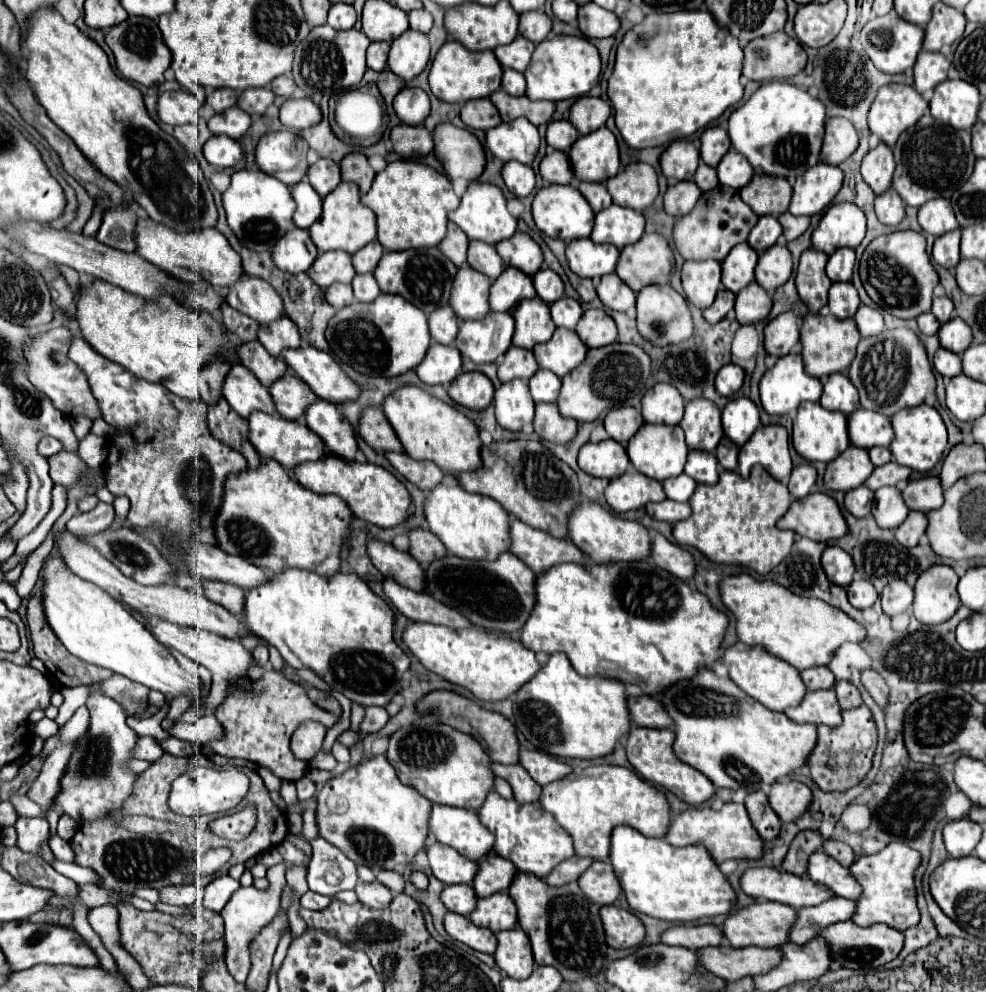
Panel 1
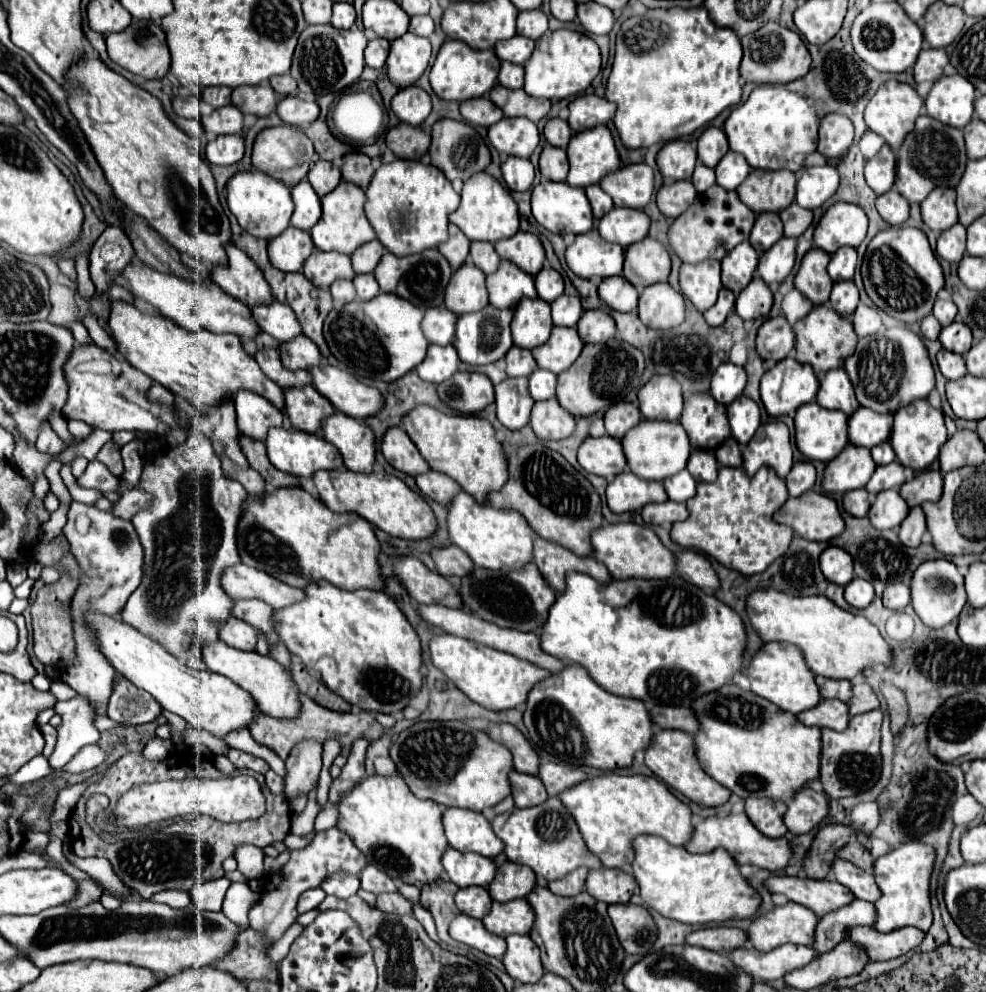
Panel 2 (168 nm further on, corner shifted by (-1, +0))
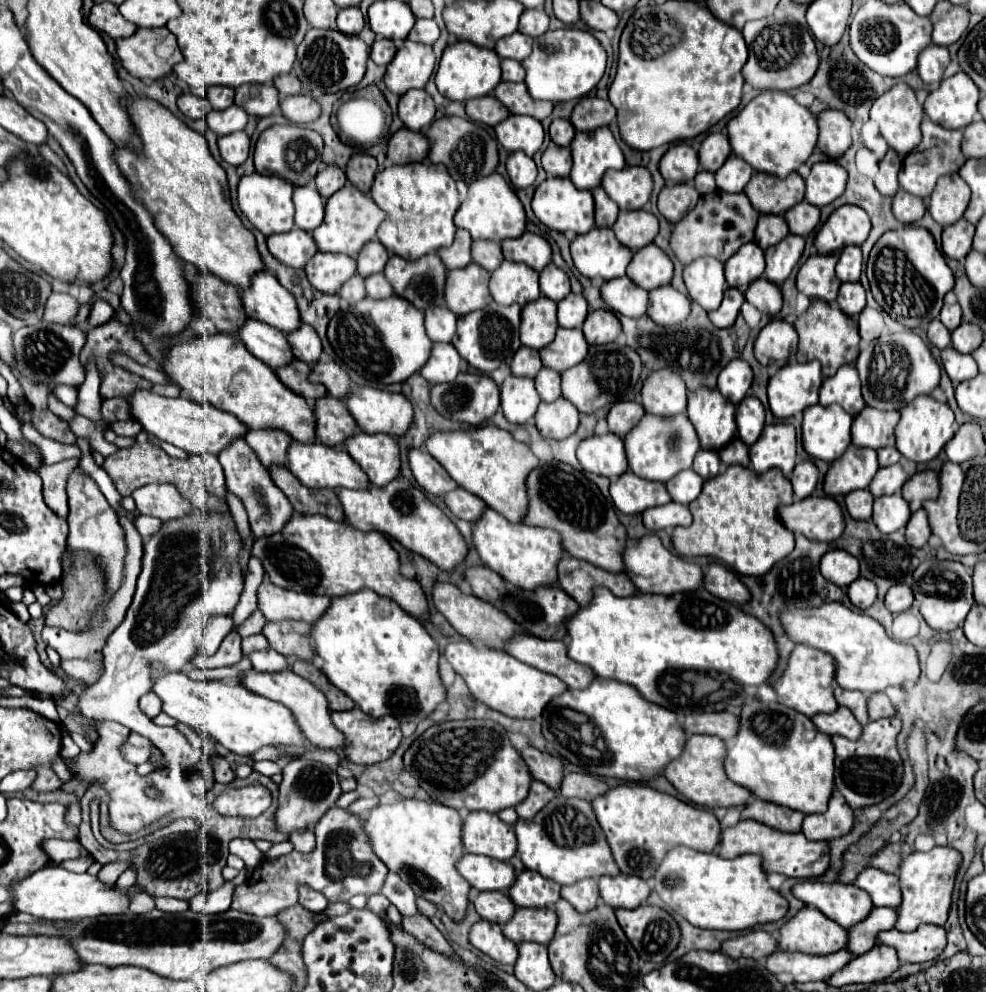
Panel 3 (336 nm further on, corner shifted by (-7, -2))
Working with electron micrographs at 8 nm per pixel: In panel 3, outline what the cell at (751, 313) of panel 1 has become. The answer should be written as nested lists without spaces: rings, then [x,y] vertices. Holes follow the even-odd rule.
[[[759,277],[755,283],[751,283],[751,287],[745,291],[745,299],[769,317],[777,315],[781,309],[781,289],[765,277]]]

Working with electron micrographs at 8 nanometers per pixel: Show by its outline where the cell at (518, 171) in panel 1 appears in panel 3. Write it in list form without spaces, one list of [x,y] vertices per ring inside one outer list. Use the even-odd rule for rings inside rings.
[[[515,151],[507,159],[507,175],[515,189],[531,187],[537,177],[535,161],[529,155],[523,155],[523,151]]]

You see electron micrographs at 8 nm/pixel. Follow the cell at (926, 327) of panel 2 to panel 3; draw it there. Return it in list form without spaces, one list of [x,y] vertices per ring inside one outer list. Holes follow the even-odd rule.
[[[933,319],[933,321],[929,323],[927,337],[929,337],[929,341],[931,341],[935,347],[939,347],[939,349],[949,347],[949,345],[951,345],[949,335],[951,335],[951,333],[949,333],[949,329],[947,329],[939,319]]]

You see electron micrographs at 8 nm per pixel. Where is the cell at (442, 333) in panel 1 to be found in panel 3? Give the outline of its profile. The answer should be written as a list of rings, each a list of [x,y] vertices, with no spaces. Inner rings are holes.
[[[431,307],[431,311],[425,311],[425,329],[435,343],[449,343],[455,335],[455,323],[457,315],[447,307]]]

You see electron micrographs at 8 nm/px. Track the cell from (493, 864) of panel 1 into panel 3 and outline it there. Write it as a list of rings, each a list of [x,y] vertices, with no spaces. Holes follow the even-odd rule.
[[[525,869],[517,875],[515,883],[509,887],[507,895],[517,907],[549,907],[553,909],[559,895],[561,885],[543,875]]]

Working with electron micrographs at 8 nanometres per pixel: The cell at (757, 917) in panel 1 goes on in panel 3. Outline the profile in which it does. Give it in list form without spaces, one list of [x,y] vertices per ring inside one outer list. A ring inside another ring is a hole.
[[[803,907],[779,929],[777,947],[783,951],[827,955],[843,949],[843,935],[847,935],[847,931],[821,911]]]

